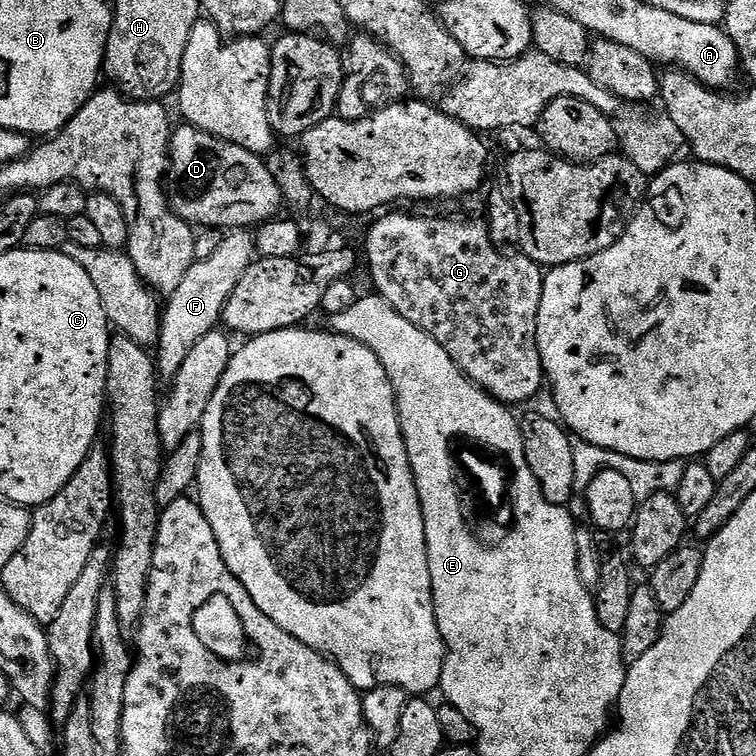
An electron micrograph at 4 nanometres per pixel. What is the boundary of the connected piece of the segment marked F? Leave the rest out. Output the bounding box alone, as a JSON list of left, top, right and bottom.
[154,230,256,382]

